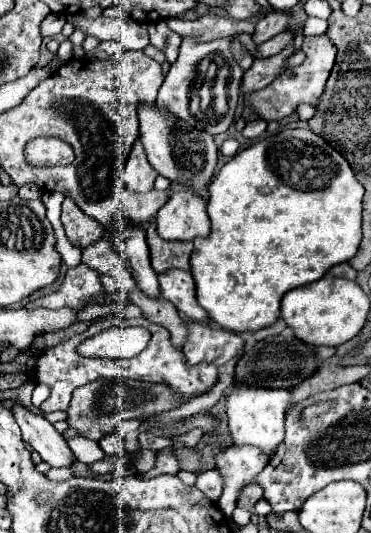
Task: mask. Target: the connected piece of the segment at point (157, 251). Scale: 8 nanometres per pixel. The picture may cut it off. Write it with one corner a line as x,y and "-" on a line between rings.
151,222
147,226
147,242
151,250
151,266
157,274
179,268
179,270
189,270
189,258
193,252
193,242
165,242
157,236
155,224

